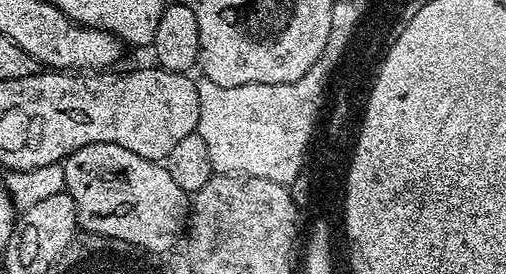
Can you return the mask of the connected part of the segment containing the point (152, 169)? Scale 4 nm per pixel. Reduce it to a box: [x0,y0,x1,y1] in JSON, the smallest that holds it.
[62,144,189,255]

